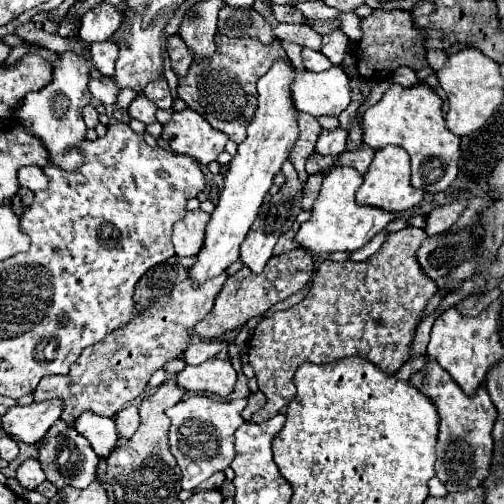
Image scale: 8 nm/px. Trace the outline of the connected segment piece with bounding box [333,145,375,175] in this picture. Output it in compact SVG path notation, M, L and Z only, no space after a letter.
M363 145L361 149L355 149L355 151L345 151L345 153L337 159L337 163L335 163L333 167L349 165L349 167L353 167L355 171L359 171L359 173L363 175L363 173L367 171L367 167L369 167L369 163L371 163L373 155L375 155L375 151L373 151L371 147L367 147L367 145Z

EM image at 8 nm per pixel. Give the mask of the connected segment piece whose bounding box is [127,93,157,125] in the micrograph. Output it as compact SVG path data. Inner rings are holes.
M143 93L129 105L127 111L129 111L129 115L133 115L133 117L139 119L139 121L143 121L145 125L155 123L155 111L157 111L157 107L155 107L155 103L149 101Z

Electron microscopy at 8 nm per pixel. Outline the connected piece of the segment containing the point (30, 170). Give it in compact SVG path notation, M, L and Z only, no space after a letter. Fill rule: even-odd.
M21 167L17 177L19 177L19 185L31 189L33 193L47 187L47 177L39 167Z

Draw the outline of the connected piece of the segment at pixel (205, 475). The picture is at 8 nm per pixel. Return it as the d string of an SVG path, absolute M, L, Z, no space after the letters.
M195 395L195 397L183 399L175 407L167 409L167 417L171 419L169 451L173 453L177 465L183 473L183 479L181 479L183 489L195 489L201 481L209 479L217 471L225 471L231 465L231 461L235 457L233 433L241 423L245 423L245 419L241 417L241 411L245 405L247 405L245 399L217 403L203 395Z

